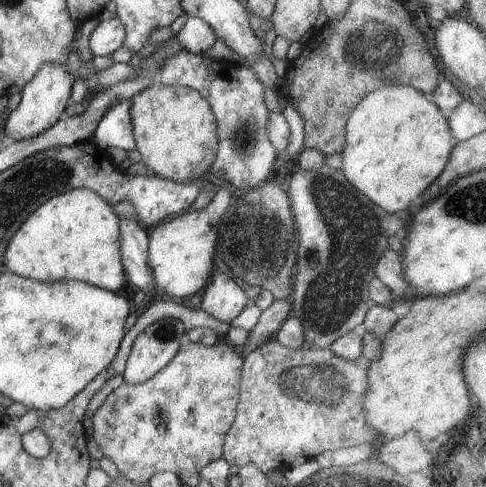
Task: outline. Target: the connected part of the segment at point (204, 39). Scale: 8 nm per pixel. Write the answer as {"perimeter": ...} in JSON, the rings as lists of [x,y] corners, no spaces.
{"perimeter":[[[191,16],[185,20],[185,24],[176,38],[185,51],[197,55],[205,55],[217,40],[207,22]]]}

